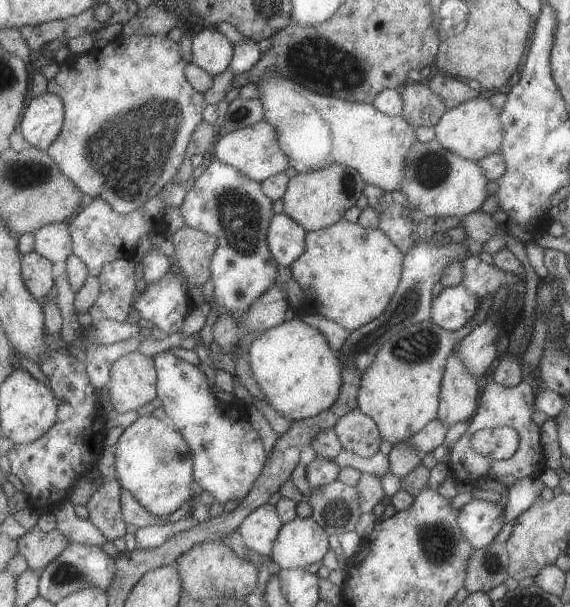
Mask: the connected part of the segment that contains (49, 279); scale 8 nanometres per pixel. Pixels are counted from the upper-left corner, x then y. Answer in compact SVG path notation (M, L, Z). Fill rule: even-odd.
M37 251L29 252L22 257L23 279L31 293L39 300L51 295L51 289L55 288L54 264Z

